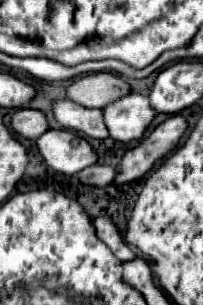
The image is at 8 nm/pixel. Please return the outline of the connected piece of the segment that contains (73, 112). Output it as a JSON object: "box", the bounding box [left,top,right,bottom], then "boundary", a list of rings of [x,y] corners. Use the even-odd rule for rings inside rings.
{"box":[53,98,107,138],"boundary":[[[67,98],[53,102],[53,116],[55,120],[67,128],[77,132],[79,136],[87,138],[107,138],[107,130],[101,118],[101,110],[89,110],[83,108]]]}

